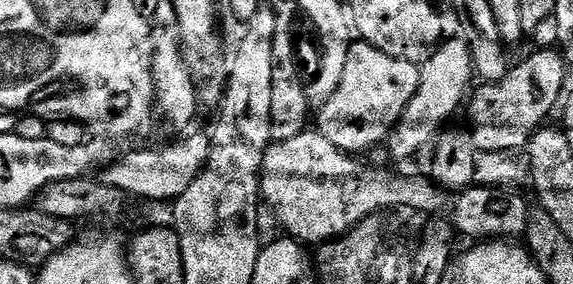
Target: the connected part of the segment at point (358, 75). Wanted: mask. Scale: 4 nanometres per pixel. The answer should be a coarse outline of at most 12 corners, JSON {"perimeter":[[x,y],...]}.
{"perimeter":[[351,43],[317,131],[342,152],[383,143],[419,65]]}

